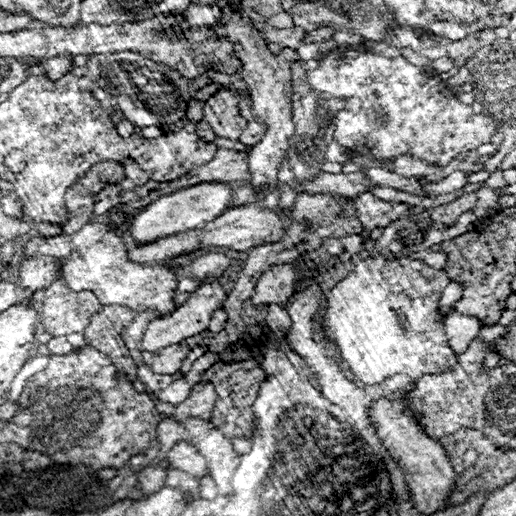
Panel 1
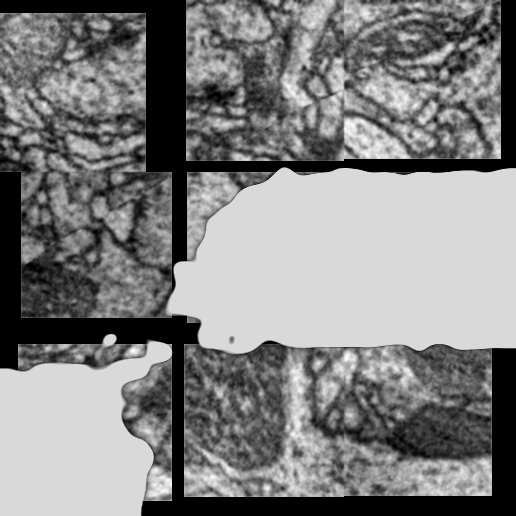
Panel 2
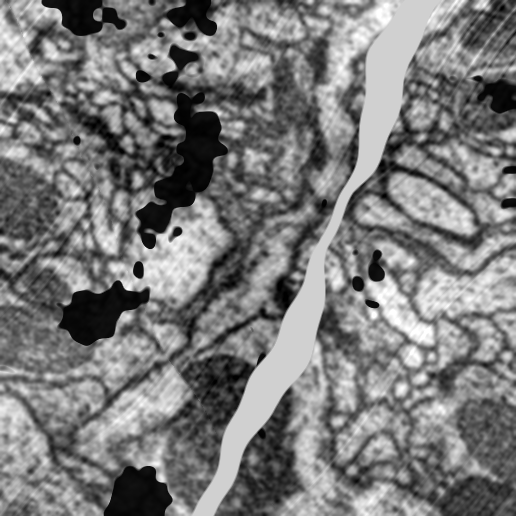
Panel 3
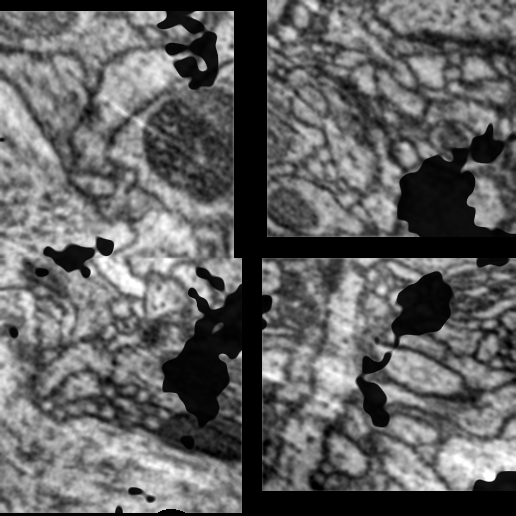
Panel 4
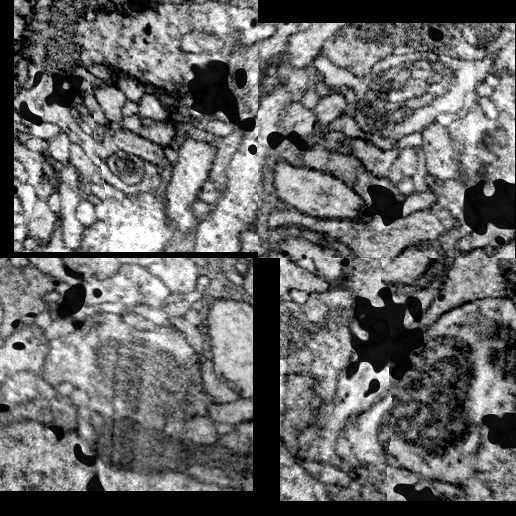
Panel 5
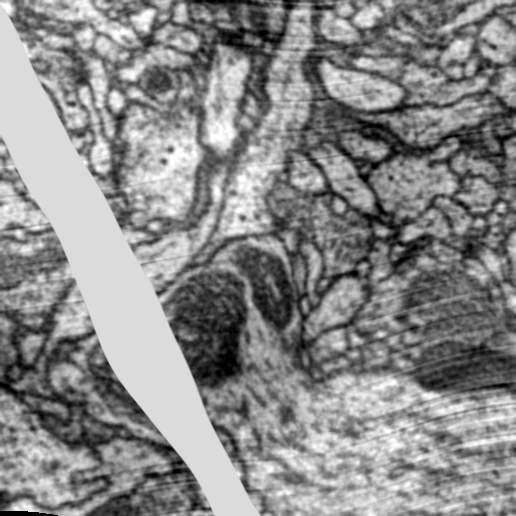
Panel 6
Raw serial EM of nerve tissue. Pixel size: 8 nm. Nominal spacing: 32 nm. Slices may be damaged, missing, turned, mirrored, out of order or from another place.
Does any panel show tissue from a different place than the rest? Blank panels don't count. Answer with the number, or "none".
none

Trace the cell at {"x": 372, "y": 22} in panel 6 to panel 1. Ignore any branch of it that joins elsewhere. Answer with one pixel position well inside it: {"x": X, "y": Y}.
{"x": 220, "y": 111}

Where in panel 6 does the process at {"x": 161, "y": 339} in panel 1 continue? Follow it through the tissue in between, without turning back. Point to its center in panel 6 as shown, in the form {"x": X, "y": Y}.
{"x": 341, "y": 170}

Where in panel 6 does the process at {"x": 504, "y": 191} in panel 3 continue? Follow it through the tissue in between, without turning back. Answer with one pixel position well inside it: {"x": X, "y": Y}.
{"x": 460, "y": 50}

